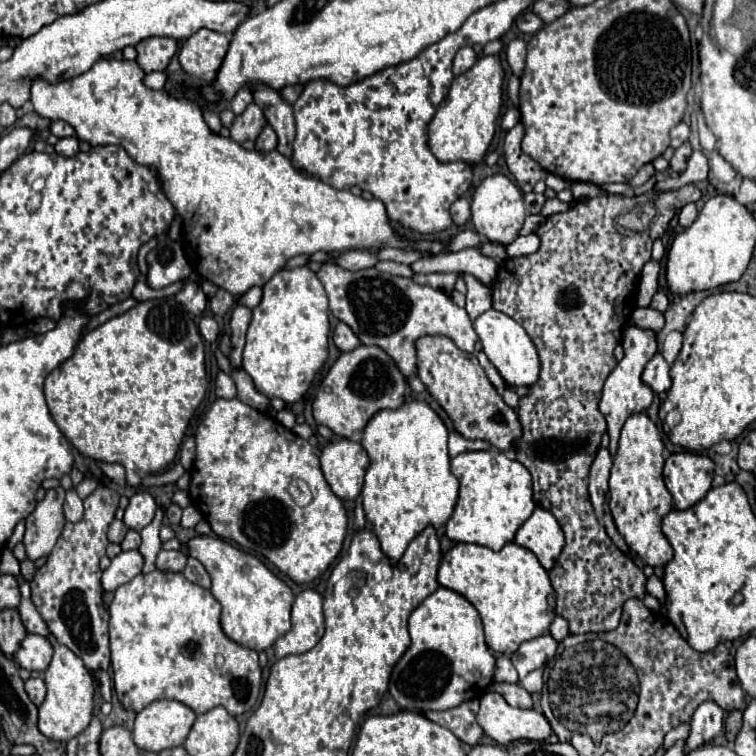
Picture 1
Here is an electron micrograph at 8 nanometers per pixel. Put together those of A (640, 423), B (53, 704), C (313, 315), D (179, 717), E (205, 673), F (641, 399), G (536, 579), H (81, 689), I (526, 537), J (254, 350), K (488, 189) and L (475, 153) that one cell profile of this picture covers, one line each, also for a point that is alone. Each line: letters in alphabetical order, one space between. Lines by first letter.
A
B H
C J
D
E
F
G
I
K
L

